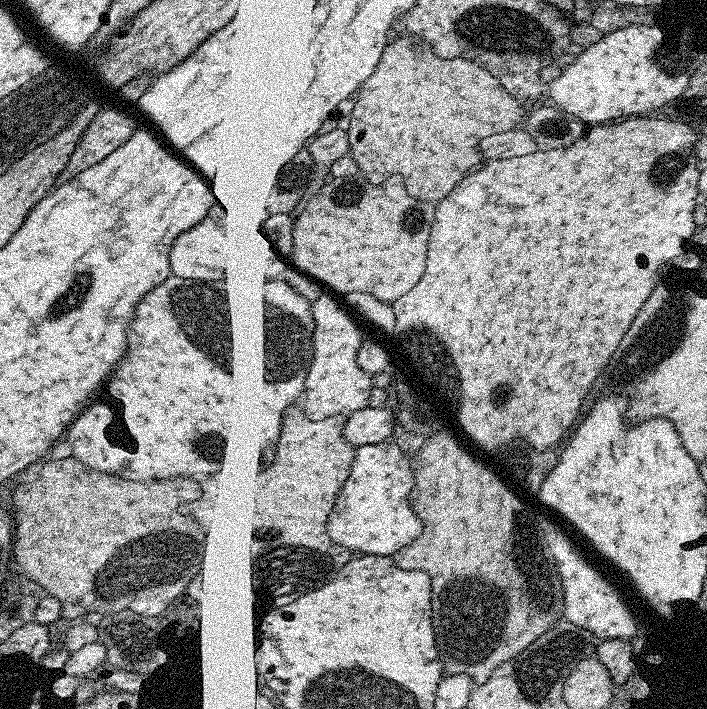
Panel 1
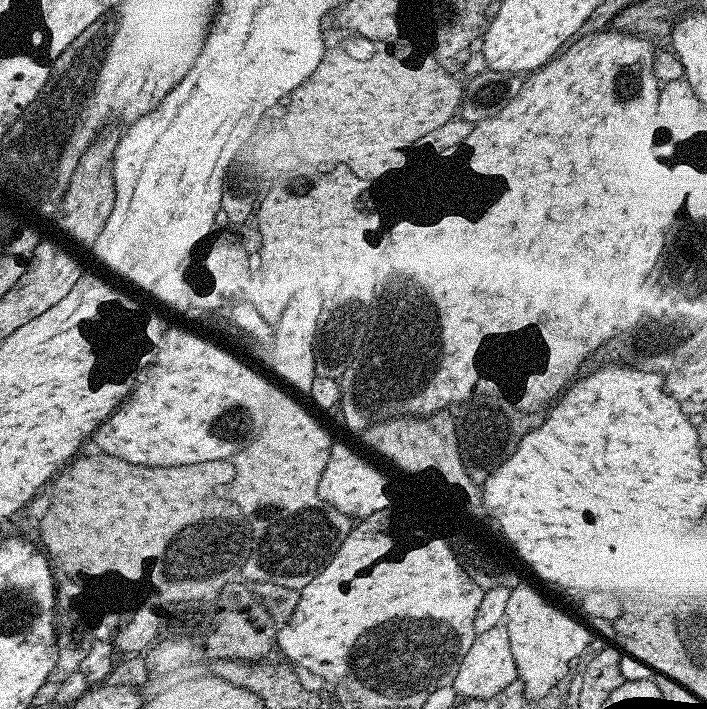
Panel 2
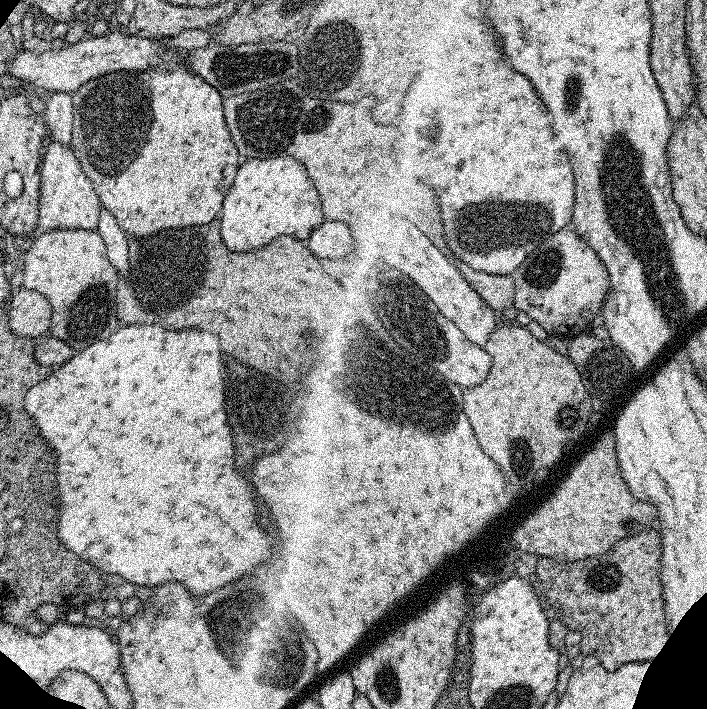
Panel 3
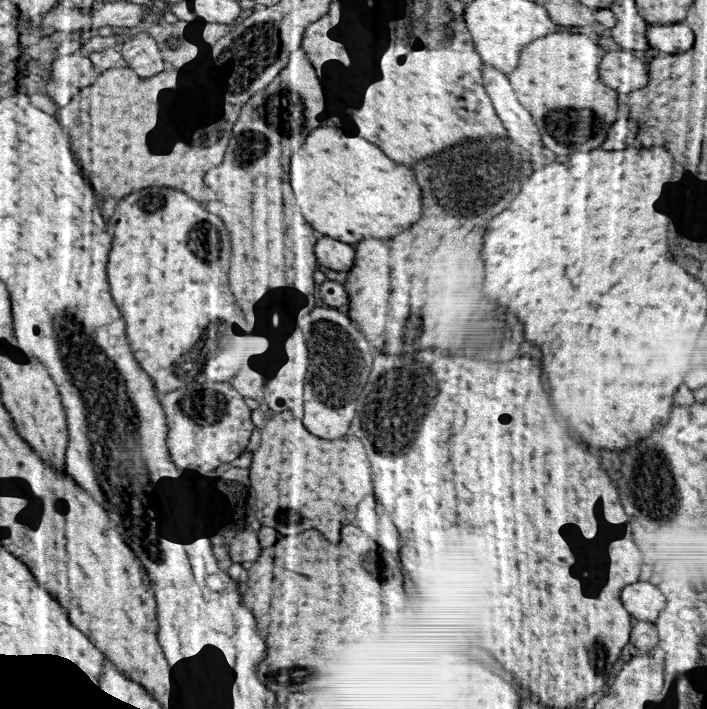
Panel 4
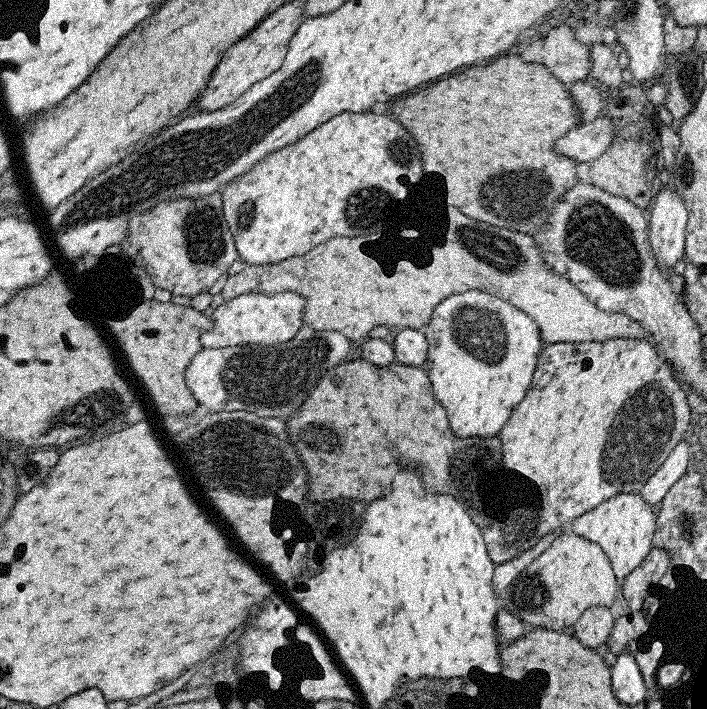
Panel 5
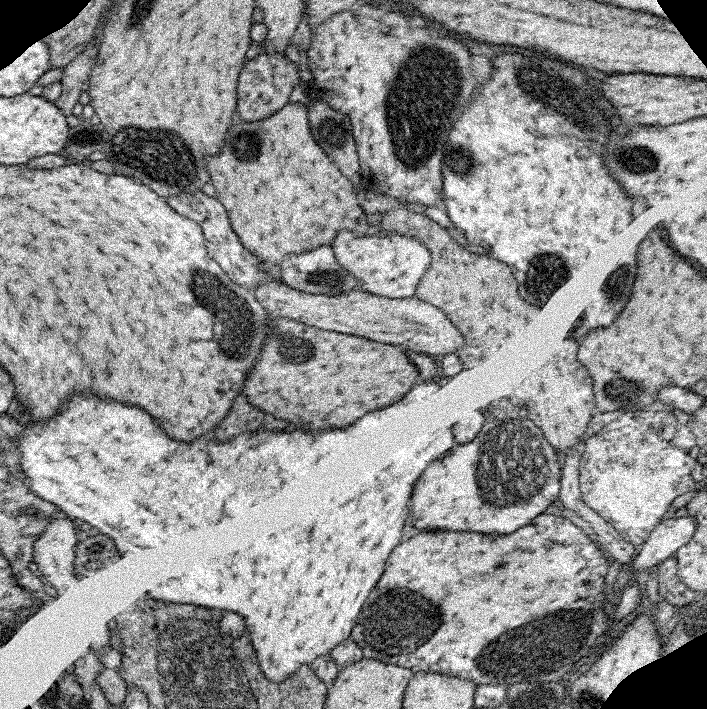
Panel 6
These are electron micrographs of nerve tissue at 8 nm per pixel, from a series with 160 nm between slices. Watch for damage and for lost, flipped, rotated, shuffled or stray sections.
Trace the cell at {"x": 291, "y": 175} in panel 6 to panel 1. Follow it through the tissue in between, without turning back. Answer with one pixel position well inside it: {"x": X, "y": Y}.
{"x": 355, "y": 236}

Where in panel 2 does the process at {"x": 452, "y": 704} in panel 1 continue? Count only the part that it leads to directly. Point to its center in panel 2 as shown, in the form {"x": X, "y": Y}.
{"x": 491, "y": 611}

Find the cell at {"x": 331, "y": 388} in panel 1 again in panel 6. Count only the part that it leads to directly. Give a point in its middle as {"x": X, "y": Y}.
{"x": 391, "y": 270}

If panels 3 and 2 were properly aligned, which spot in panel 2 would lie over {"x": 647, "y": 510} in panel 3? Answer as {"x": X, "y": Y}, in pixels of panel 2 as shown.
{"x": 313, "y": 23}

